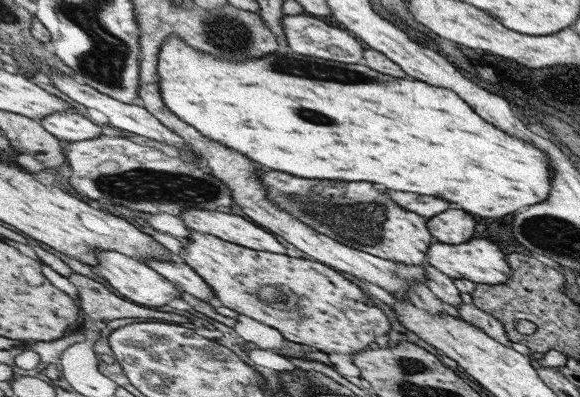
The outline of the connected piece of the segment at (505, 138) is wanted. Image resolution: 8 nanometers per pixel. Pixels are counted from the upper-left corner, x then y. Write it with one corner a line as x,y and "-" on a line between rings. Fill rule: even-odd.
171,36
163,42
159,52
157,71
159,76
158,88
160,88
162,100
178,118
188,122
196,130
200,130
204,136
218,140
218,142
222,142
234,150
240,150
242,154
246,154
254,162
260,162
262,166
278,170
278,172
286,172
286,174
292,174
298,178
324,178
324,180
384,184
390,190
414,192
414,194
436,196
436,198
442,198
448,202
456,202
456,204
460,204
462,210
466,210
470,214
478,214
482,218
502,218
502,216
512,214
524,206
544,202
550,196
548,156
542,150
538,150
536,146
532,146
524,140
520,142
518,138
504,134
504,130
492,126
490,122
484,122
466,102
460,100
460,96
452,94
452,90
434,88
434,86
420,82
420,80
404,80
404,78
394,80
390,76
368,70
368,66
342,64
342,62
322,60
322,58
314,58
314,56
302,56
290,48
265,54
264,58
257,56
254,60
246,60
246,62
226,62
226,60
218,60
218,58
212,58
208,54
198,52
179,36

